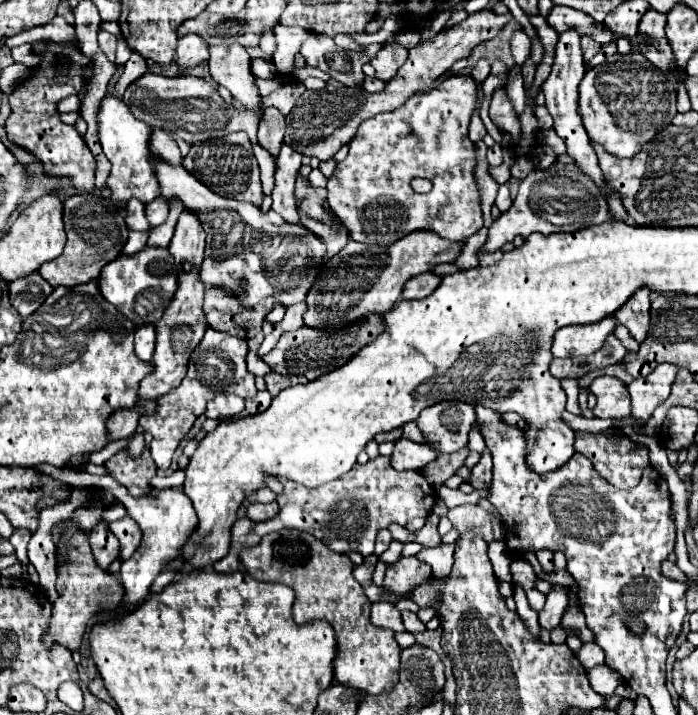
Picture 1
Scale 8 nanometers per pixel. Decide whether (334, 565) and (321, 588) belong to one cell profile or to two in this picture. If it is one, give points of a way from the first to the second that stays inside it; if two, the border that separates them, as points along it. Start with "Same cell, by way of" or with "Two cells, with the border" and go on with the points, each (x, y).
Same cell, by way of (323, 575)

